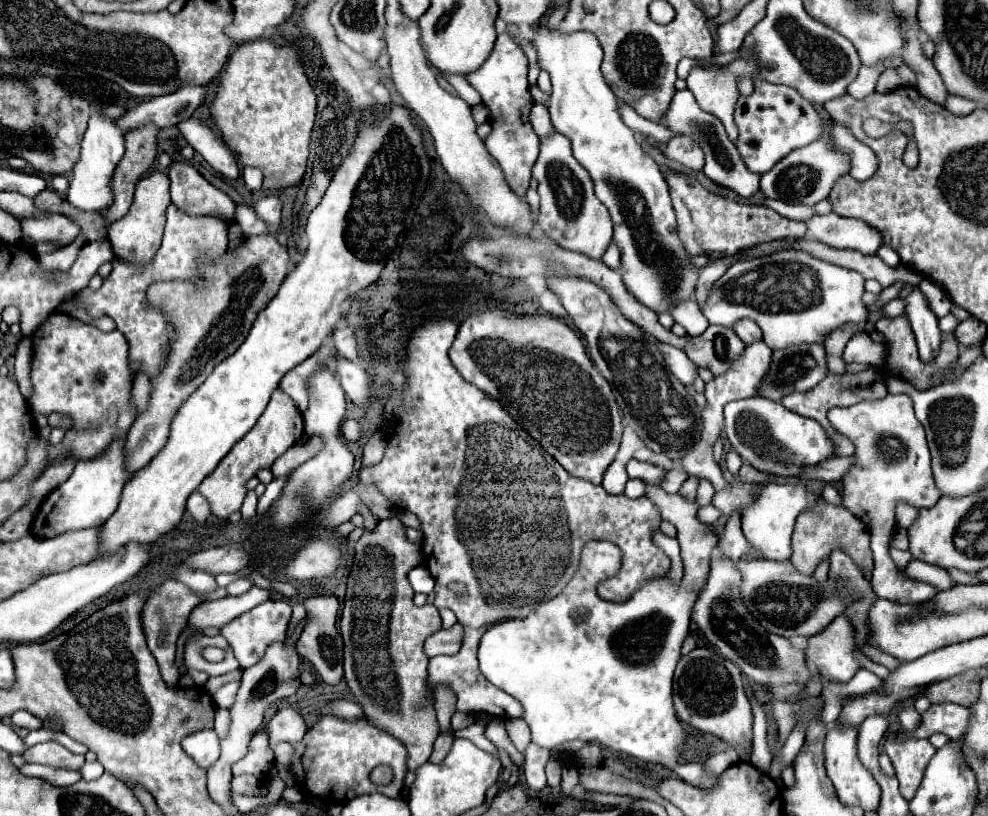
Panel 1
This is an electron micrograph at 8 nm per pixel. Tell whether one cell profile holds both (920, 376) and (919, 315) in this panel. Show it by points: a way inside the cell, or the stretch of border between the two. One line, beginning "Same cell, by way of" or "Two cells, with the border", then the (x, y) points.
Two cells, with the border (905, 315), (912, 326), (921, 362), (931, 363), (936, 360), (944, 336)

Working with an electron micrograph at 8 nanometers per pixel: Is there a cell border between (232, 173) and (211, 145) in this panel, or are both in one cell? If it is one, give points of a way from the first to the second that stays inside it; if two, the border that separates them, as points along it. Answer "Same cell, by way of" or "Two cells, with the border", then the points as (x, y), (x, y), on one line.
Same cell, by way of (217, 163)

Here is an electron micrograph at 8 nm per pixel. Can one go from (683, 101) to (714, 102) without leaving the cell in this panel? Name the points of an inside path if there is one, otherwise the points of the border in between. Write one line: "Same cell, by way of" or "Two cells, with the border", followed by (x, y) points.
Two cells, with the border (687, 88), (693, 93), (696, 101), (704, 111), (713, 113), (720, 119), (724, 124), (730, 141), (736, 144)

